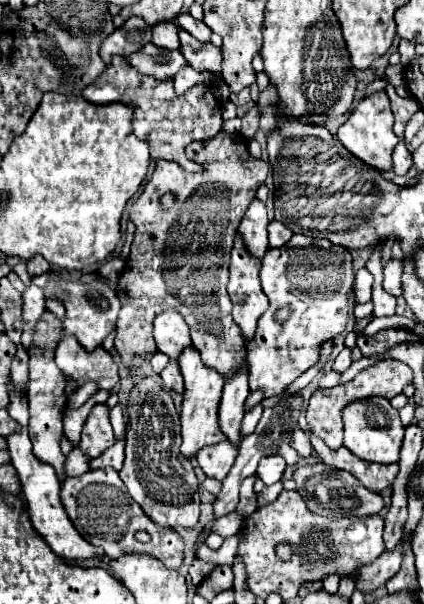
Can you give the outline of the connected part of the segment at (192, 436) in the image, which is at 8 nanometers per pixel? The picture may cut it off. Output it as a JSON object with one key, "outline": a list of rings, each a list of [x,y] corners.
{"outline":[[[187,347],[179,359],[179,369],[181,369],[181,375],[185,379],[185,393],[183,393],[183,409],[181,409],[181,437],[183,437],[183,443],[181,443],[181,453],[185,457],[191,457],[195,455],[201,447],[205,445],[215,445],[215,443],[221,443],[225,437],[225,433],[221,431],[219,427],[219,393],[223,389],[223,383],[225,383],[225,377],[221,373],[217,373],[217,369],[213,367],[207,367],[203,361],[201,361],[201,353],[195,349],[195,347]]]}

